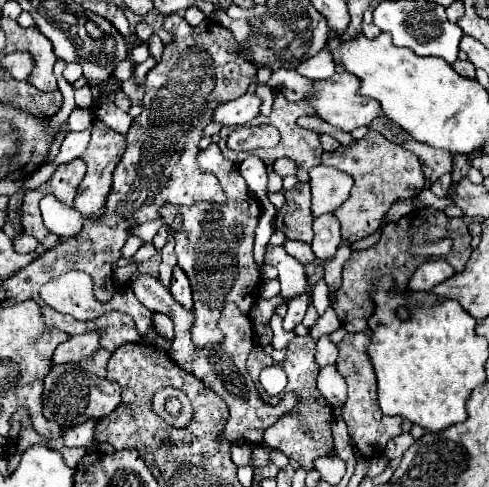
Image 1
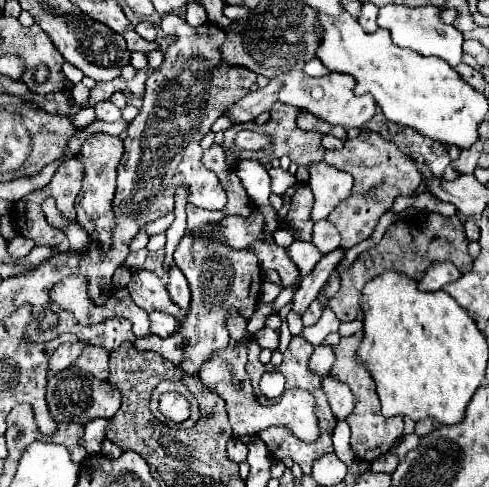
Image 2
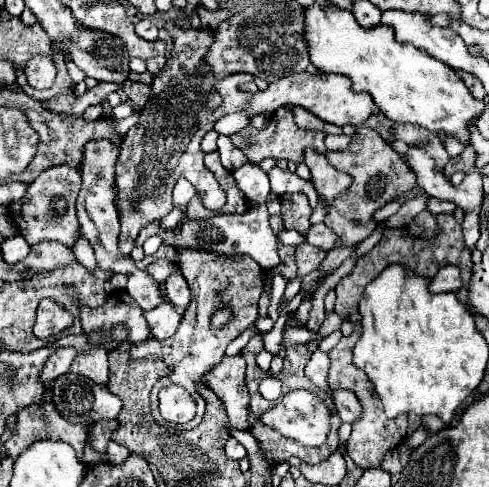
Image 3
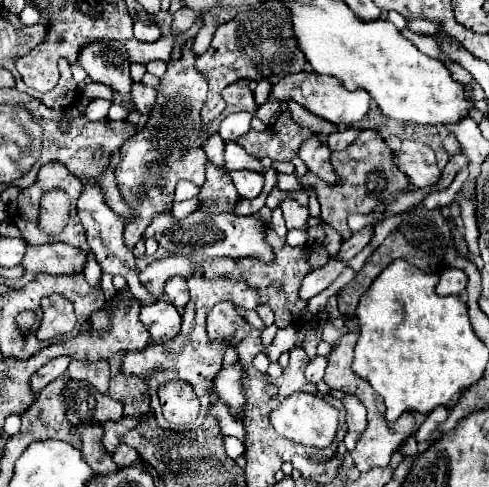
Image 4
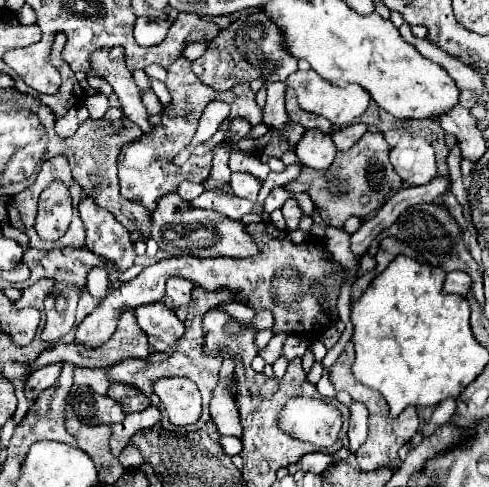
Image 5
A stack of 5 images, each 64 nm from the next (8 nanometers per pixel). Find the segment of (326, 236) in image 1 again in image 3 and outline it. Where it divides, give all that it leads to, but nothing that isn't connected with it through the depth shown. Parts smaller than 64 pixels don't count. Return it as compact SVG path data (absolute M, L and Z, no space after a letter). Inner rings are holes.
M324 222L316 224L310 228L310 232L306 234L306 242L312 244L312 246L318 246L318 248L324 248L324 250L330 250L336 246L338 242L338 236L332 228L328 228Z

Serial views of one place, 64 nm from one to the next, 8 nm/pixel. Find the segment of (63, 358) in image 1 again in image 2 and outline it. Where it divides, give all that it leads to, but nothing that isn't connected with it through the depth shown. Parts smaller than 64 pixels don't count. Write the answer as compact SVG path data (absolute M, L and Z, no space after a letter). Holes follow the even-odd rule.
M74 342L74 344L62 344L54 350L54 354L50 356L50 364L48 364L48 372L56 374L64 368L68 368L70 364L76 362L76 358L82 354L82 350L88 346L88 342Z

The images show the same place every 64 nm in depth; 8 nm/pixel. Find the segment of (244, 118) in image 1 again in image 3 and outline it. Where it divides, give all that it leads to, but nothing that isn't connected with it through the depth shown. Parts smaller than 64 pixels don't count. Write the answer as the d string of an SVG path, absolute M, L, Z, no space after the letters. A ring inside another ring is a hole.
M290 72L285 74L276 82L272 82L266 90L258 92L252 96L244 112L248 116L264 114L264 112L274 112L278 106L302 106L314 116L320 116L320 120L326 120L330 124L338 126L360 126L364 120L370 118L374 100L372 96L360 92L352 92L352 80L346 80L346 76L340 74L312 74L304 72Z

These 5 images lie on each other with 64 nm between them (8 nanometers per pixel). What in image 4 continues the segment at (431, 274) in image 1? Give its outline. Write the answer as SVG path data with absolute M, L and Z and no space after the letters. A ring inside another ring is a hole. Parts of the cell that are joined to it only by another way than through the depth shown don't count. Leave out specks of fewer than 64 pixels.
M442 268L440 280L436 284L436 294L448 296L448 294L460 294L466 288L466 274L458 268Z

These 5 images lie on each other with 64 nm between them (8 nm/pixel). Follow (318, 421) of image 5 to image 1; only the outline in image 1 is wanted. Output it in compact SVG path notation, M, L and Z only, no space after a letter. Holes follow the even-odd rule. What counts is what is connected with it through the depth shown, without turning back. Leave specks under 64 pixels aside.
M140 274L140 292L134 292L136 296L144 294L144 300L140 300L148 310L166 314L174 320L176 326L176 336L172 340L172 348L170 348L170 358L184 368L186 372L194 374L196 378L200 378L212 392L216 392L230 410L230 418L228 424L224 428L224 432L218 436L220 442L250 442L250 444L262 444L264 442L264 432L266 428L270 428L286 410L292 408L294 404L294 396L286 394L284 400L278 406L270 406L266 404L256 386L254 380L248 376L246 370L246 358L254 348L254 326L250 322L248 316L244 316L236 304L226 304L226 308L222 310L222 316L218 320L218 328L224 332L226 336L226 346L224 348L216 348L216 350L208 350L208 348L196 348L196 344L190 338L190 328L194 326L194 314L192 310L182 308L174 296L160 284L158 278L150 276L150 274Z

